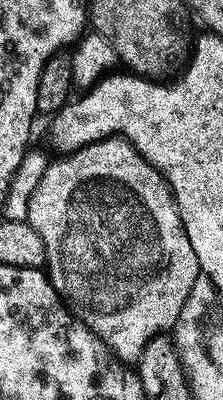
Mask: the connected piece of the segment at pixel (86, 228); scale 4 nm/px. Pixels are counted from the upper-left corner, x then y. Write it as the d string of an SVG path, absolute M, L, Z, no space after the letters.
M122 138L96 139L86 144L80 152L72 152L55 160L48 166L45 176L41 179L36 193L33 194L31 205L28 208L27 223L37 230L41 236L41 242L45 244L47 255L46 271L49 273L51 285L57 290L59 299L71 309L72 316L76 316L93 334L97 334L103 343L111 349L124 365L135 366L140 363L147 345L156 337L162 337L166 328L174 329L178 325L181 314L193 294L196 282L201 275L199 271L199 259L193 250L193 242L189 242L187 232L183 228L183 219L179 213L179 207L175 205L175 197L172 196L167 181L141 153Z

